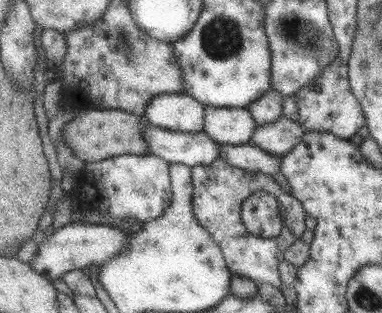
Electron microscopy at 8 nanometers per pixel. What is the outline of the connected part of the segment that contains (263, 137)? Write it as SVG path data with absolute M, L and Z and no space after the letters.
M280 115L272 122L256 125L247 143L272 156L281 157L301 141L303 133L296 121Z

